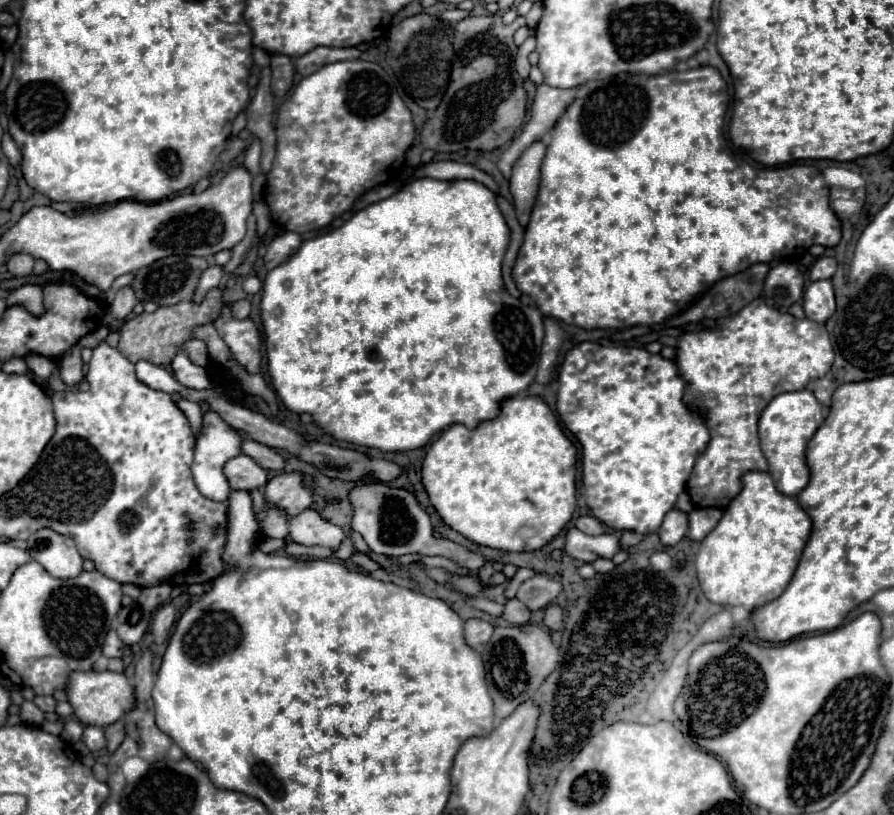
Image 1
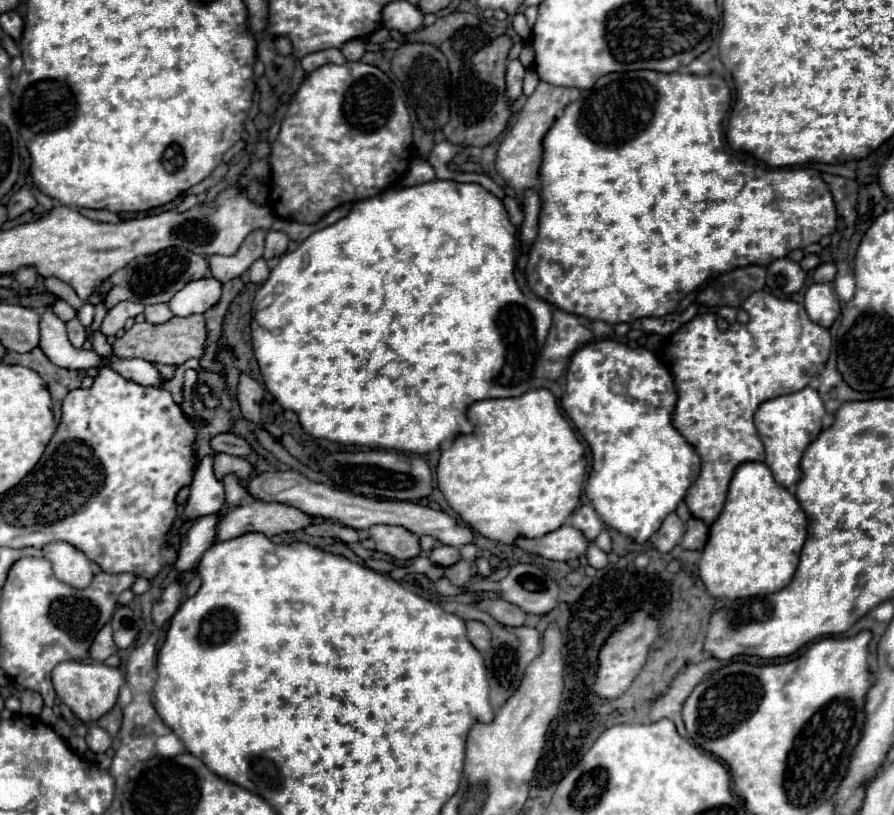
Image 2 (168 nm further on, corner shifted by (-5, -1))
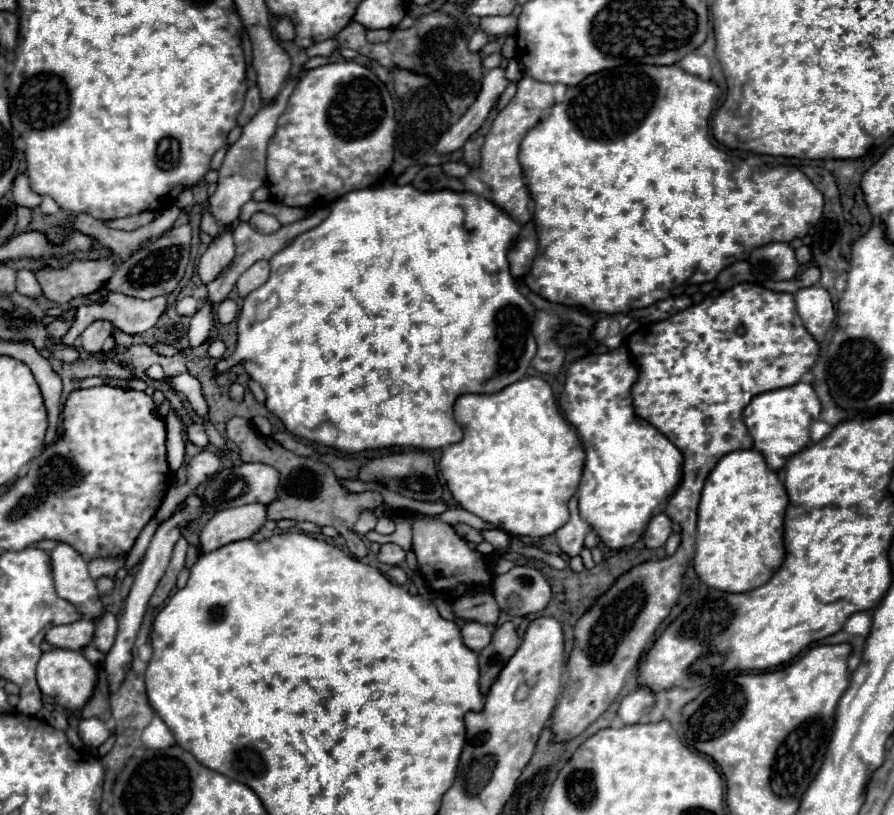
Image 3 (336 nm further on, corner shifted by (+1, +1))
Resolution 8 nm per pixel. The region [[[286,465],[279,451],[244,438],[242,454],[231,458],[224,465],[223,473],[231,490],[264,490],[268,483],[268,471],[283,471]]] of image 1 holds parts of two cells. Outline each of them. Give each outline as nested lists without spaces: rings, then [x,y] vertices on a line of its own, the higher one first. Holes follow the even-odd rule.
[[[246,437],[243,440],[242,454],[252,457],[263,469],[284,472],[286,465],[284,457],[279,451],[267,447],[267,445],[262,445],[262,443],[257,443],[257,441],[252,441]]]
[[[246,454],[231,458],[224,465],[223,470],[227,481],[230,482],[231,490],[264,490],[268,483],[268,470],[263,469],[260,464]]]

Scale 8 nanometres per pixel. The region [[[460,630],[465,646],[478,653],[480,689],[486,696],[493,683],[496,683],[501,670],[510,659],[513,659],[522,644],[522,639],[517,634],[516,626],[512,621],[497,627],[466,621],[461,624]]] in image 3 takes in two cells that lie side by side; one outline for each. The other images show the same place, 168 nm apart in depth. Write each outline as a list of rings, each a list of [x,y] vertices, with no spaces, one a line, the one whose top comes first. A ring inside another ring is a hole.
[[[466,621],[461,624],[462,640],[473,652],[481,652],[482,648],[486,648],[492,639],[493,626],[480,624],[479,622]]]
[[[507,621],[501,626],[493,626],[490,643],[478,652],[480,689],[484,696],[489,694],[501,670],[510,659],[513,659],[521,644],[522,639],[517,634],[516,626],[512,621]]]

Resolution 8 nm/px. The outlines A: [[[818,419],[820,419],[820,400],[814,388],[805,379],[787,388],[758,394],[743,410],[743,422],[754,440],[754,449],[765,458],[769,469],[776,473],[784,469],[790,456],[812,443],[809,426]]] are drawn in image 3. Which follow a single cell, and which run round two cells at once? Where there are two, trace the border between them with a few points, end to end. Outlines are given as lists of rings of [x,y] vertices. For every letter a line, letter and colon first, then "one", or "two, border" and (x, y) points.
A: one

